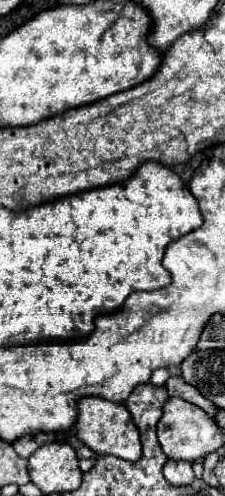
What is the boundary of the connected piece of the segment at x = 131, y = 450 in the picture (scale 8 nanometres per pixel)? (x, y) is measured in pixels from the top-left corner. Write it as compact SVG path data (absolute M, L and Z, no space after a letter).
M82 398L74 428L76 428L76 436L96 454L112 454L112 456L118 456L130 462L142 456L138 428L134 426L132 414L126 410L124 404L106 402L104 398Z

